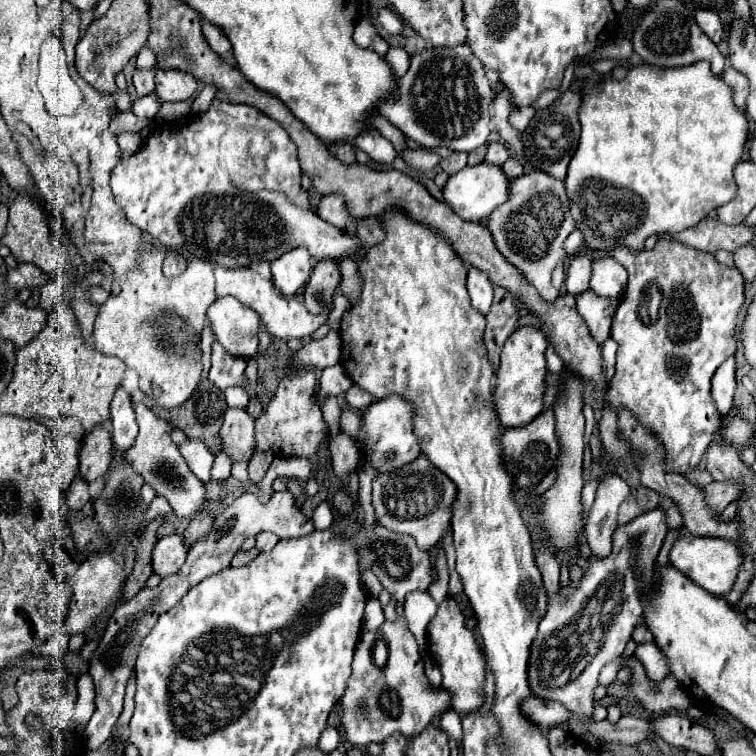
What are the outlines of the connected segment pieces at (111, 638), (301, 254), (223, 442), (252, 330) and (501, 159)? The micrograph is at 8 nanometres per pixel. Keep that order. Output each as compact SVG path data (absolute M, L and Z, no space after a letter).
M289 491L275 493L267 503L261 503L253 493L243 493L235 499L233 505L217 511L211 533L207 533L203 539L197 539L189 547L189 557L183 563L183 567L175 573L163 579L157 587L143 587L133 599L121 603L107 625L107 631L99 643L99 653L93 653L89 675L95 681L95 713L89 719L85 727L85 745L87 749L99 749L111 735L113 725L117 723L121 711L123 711L123 697L125 697L125 683L135 667L137 651L141 647L141 641L155 625L155 619L165 611L165 605L175 605L191 587L195 587L199 581L203 581L209 575L215 575L229 567L233 555L243 545L243 541L251 535L257 535L261 531L271 531L279 535L281 539L289 537L303 537L313 531L313 521L301 515L301 509L295 503L295 497Z
M295 247L275 259L271 263L271 269L275 287L281 291L281 295L291 297L307 283L311 275L311 253L307 251L307 247Z
M229 409L219 429L219 447L233 461L249 461L255 453L255 419L245 409Z
M221 297L209 307L207 317L217 341L229 353L245 359L257 353L261 319L255 315L255 311L251 311L251 307L245 307L235 297Z
M489 143L487 147L487 163L495 163L495 165L503 165L509 159L509 151L505 149L503 143Z

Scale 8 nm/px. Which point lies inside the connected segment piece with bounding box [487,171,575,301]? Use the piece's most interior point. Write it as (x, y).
(529, 229)

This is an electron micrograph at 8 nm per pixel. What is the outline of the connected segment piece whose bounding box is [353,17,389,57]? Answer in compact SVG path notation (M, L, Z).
M365 17L365 19L361 19L361 21L357 23L355 33L353 33L353 41L355 41L359 47L363 47L363 49L371 49L371 51L379 53L381 57L383 57L383 55L387 53L387 49L389 49L389 45L379 37L379 33L375 31L375 27L371 25L369 17Z

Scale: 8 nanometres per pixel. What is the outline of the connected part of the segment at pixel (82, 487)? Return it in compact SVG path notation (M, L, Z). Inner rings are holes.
M75 477L71 487L69 487L69 507L71 509L81 509L87 501L89 501L89 485L85 483L85 479Z

